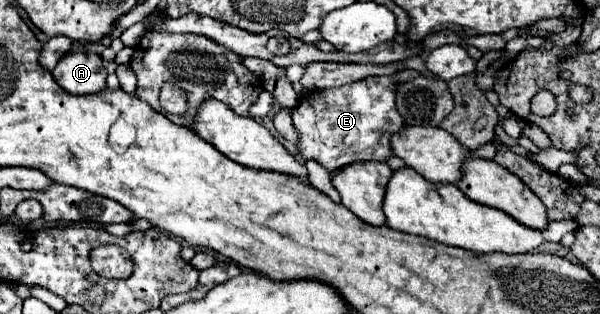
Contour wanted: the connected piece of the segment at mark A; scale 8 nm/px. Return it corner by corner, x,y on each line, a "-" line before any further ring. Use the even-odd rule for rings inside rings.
77,48
63,56
51,70
51,76
69,94
95,94
107,88
107,70
103,68
103,58
85,48

